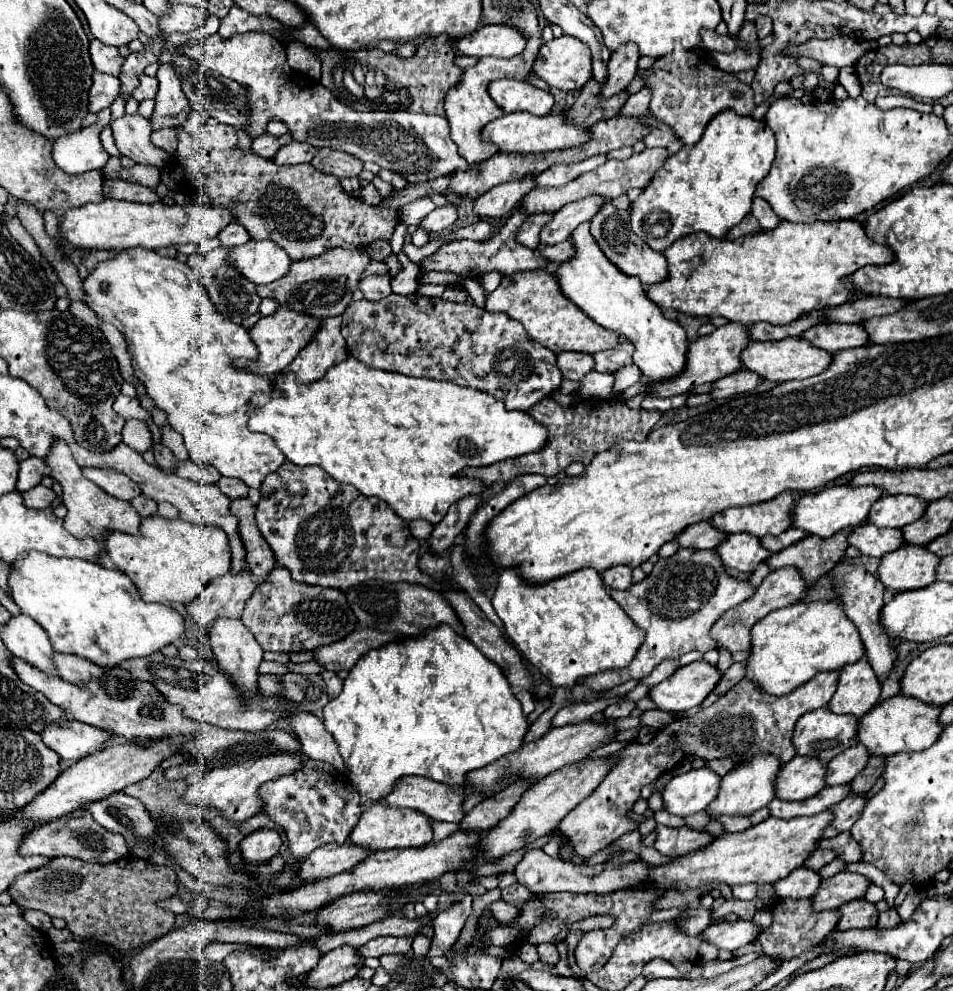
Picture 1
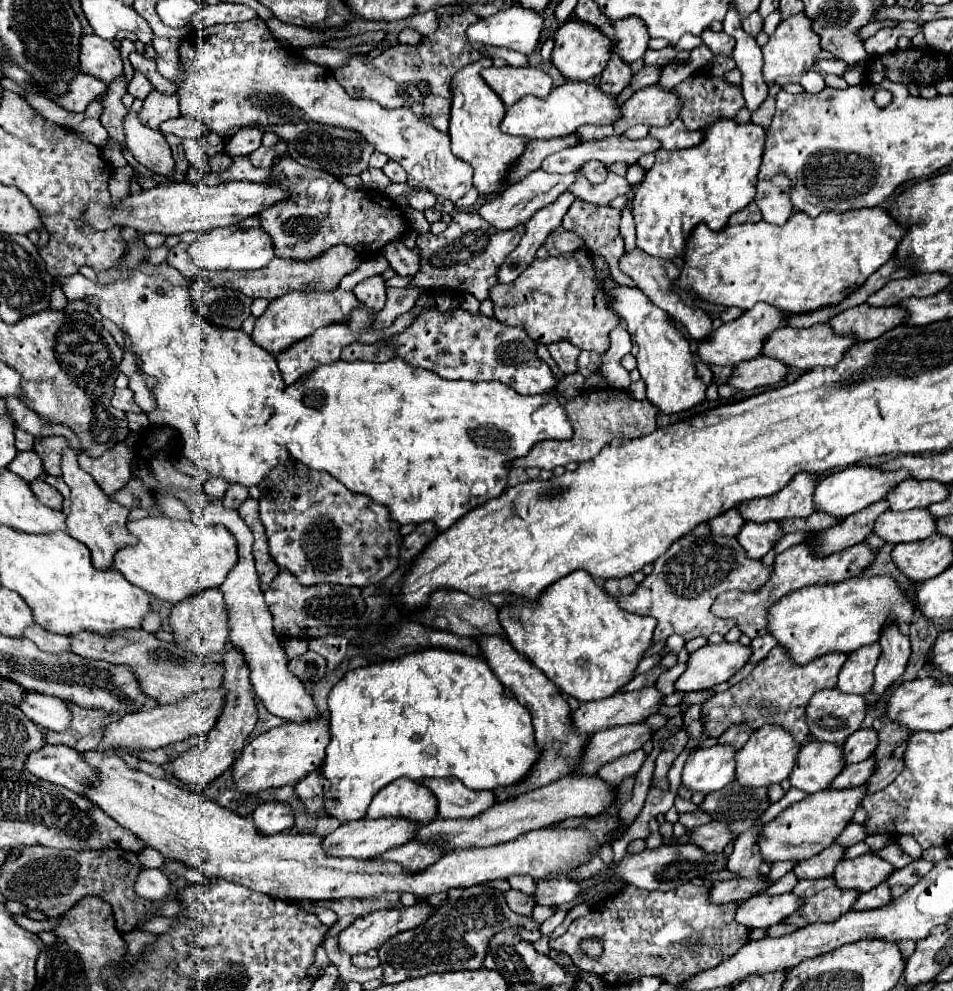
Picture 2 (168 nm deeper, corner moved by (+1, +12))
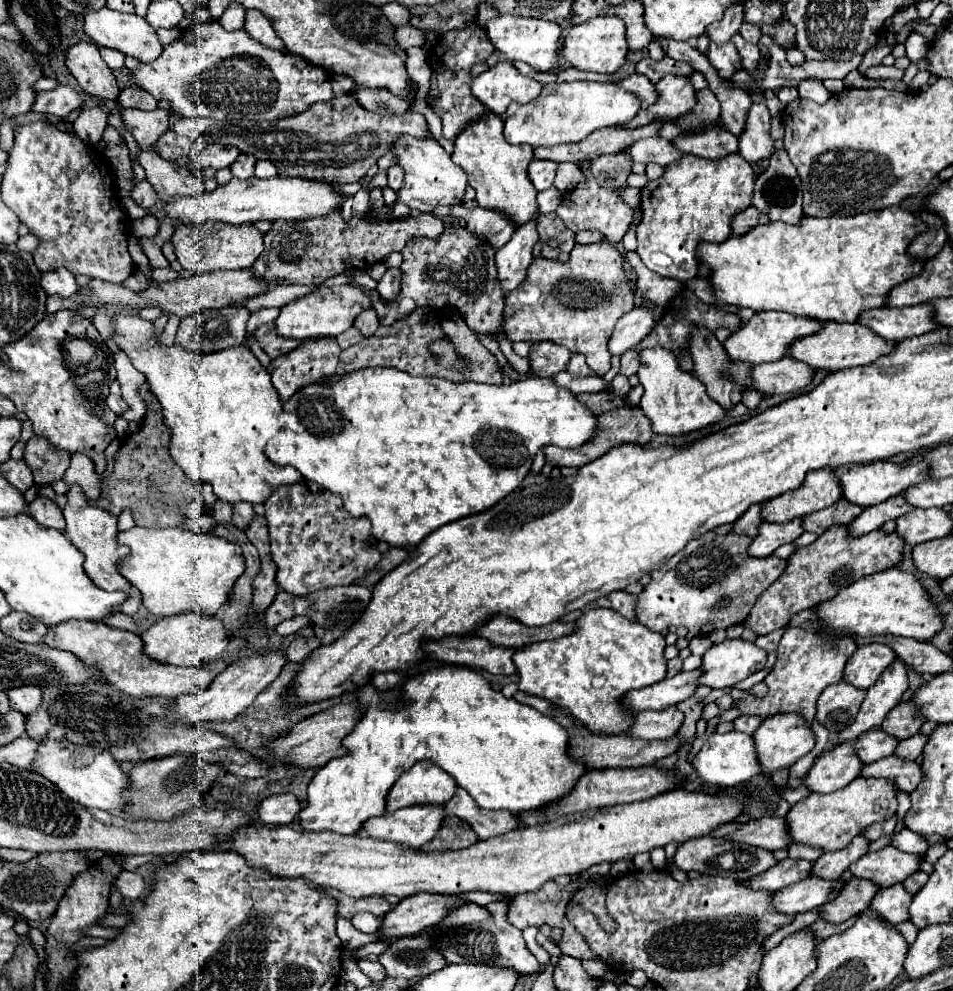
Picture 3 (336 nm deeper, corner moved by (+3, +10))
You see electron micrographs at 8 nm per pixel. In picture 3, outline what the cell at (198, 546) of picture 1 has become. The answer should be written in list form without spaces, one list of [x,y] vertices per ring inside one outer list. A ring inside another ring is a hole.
[[[131,528],[119,532],[119,544],[131,548],[131,556],[119,564],[119,572],[139,588],[143,606],[155,616],[175,616],[187,610],[215,616],[227,602],[235,580],[245,572],[241,548],[213,534],[197,534],[183,528]]]

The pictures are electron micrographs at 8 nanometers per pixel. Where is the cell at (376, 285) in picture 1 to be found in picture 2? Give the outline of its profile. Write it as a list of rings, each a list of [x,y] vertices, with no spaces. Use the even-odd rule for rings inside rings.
[[[371,276],[361,280],[355,288],[353,288],[357,300],[365,302],[371,310],[381,310],[385,304],[385,278],[383,276]]]

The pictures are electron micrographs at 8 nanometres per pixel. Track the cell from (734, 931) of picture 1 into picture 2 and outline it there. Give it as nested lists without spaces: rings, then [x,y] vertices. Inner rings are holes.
[[[757,894],[739,904],[735,912],[735,922],[749,930],[767,928],[771,924],[779,924],[783,918],[793,914],[797,906],[801,906],[801,902],[797,902],[795,894],[781,894],[781,896]]]

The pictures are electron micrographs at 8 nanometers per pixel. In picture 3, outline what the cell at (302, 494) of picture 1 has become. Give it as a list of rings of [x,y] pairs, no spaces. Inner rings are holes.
[[[303,480],[299,484],[277,488],[265,504],[265,520],[271,536],[271,554],[277,564],[275,582],[293,596],[307,596],[333,586],[351,586],[381,560],[377,540],[371,536],[367,520],[353,520],[339,504],[339,496]]]

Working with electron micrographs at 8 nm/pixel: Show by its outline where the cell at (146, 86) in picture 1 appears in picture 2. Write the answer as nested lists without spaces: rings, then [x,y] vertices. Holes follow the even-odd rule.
[[[135,70],[135,74],[133,74],[133,78],[131,78],[131,82],[129,82],[129,88],[127,88],[127,92],[131,94],[131,96],[135,96],[135,98],[147,98],[147,94],[153,90],[153,84],[149,82],[149,78],[143,74],[143,72],[139,72],[139,70]]]

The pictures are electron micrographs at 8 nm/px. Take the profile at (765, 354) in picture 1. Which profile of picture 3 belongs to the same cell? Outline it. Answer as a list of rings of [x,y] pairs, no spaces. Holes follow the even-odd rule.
[[[831,322],[825,324],[823,330],[819,334],[807,336],[797,340],[789,354],[795,360],[801,360],[813,368],[823,368],[823,370],[843,370],[843,368],[853,368],[853,366],[867,366],[873,360],[887,356],[897,344],[895,342],[887,342],[883,338],[879,338],[875,332],[871,332],[871,328],[863,326],[863,324],[839,324],[839,322]]]

